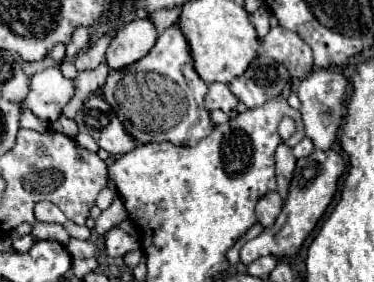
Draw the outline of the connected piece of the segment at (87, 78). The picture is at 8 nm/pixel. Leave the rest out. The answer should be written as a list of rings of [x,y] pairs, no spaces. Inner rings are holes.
[[[103,61],[99,67],[91,69],[91,71],[79,71],[77,77],[75,77],[75,95],[73,99],[65,105],[63,109],[63,115],[73,119],[77,115],[77,111],[81,109],[83,101],[99,87],[105,85],[105,79],[107,79],[107,73],[109,73],[109,67],[107,63]]]

